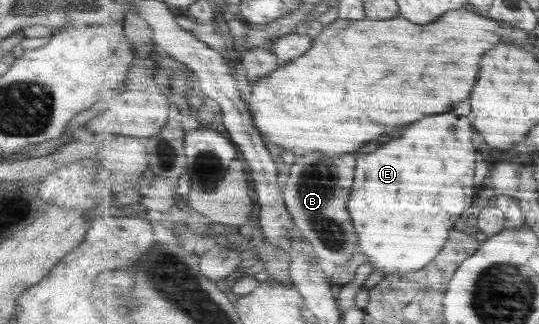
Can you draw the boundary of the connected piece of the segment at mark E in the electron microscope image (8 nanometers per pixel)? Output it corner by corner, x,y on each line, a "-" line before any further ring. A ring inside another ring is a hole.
446,112
446,114
436,114
436,116
428,116
412,126
408,126
406,136
402,136
400,140
394,140
386,146
382,146
380,150
372,152
372,154
360,154
360,168
356,168
356,194
352,194
352,218
356,218
356,230
360,234
360,253
368,256
368,262
376,266
376,272
388,272
388,274
396,274
396,272
414,272
414,270
422,270
426,268
446,246
452,228
456,226
456,222
462,218
462,214
467,212
474,204
476,194
476,146
472,142
475,130
472,130
472,124
466,116
458,116
454,112

